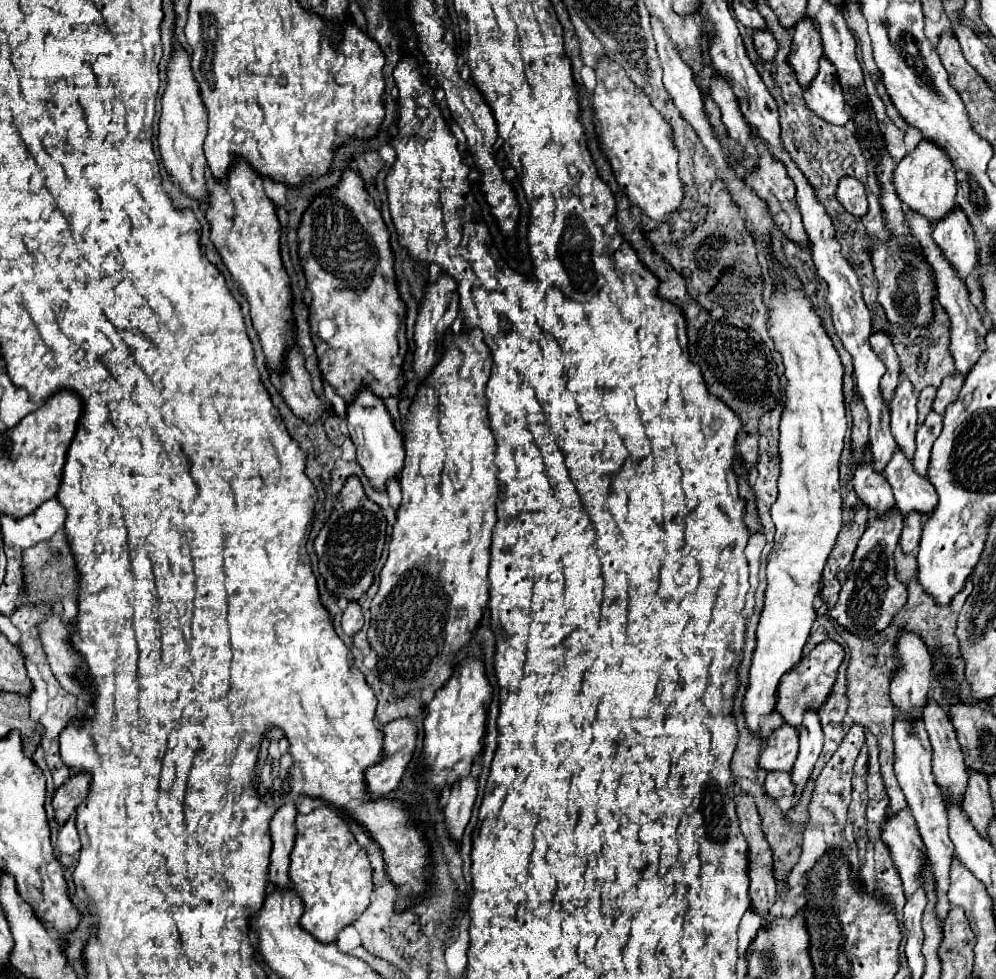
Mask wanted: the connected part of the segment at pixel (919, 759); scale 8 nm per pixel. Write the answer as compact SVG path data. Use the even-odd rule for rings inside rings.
M896 718L894 722L894 746L896 746L896 776L900 782L900 788L906 796L908 808L912 810L912 816L916 818L918 830L922 834L922 840L926 844L926 860L930 866L930 872L936 882L936 906L934 912L940 920L940 926L946 920L946 914L950 910L948 902L948 886L950 886L950 864L954 860L954 844L948 836L948 812L944 804L940 804L940 790L936 788L936 782L932 780L932 748L928 744L928 734L924 732L924 722L916 720L902 720Z

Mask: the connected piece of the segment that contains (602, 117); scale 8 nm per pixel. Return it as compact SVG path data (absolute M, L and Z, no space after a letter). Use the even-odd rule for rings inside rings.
M602 56L596 66L598 84L594 88L592 106L598 120L598 144L608 158L616 182L630 202L654 220L666 220L682 200L682 184L678 178L678 152L672 144L672 128L664 116L650 104L648 96L632 84L624 68Z

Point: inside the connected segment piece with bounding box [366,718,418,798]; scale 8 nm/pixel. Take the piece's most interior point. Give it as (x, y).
(399, 736)

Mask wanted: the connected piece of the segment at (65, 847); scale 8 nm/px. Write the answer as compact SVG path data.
M72 814L72 818L68 818L68 822L62 826L56 846L62 854L76 854L80 850L80 838L76 832L76 814Z

